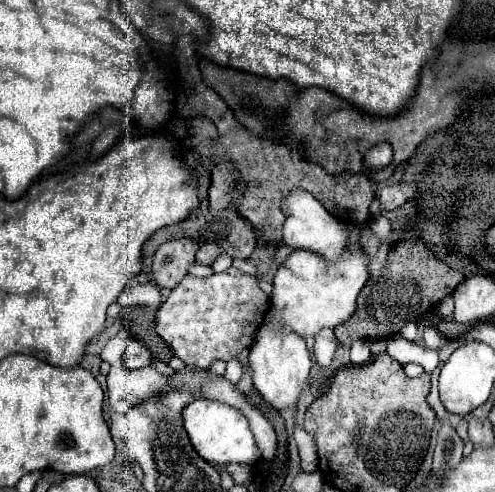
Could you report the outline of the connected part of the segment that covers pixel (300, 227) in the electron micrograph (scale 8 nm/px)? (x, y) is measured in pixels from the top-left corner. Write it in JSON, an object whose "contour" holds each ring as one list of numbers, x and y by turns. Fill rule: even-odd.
{"contour":[[291,191,291,195,283,197,283,213,285,213,285,223,283,223,283,243,295,249,307,249,323,255,327,261,335,261,345,245,347,245,347,233,345,227,331,215,327,209,309,193,309,191]]}

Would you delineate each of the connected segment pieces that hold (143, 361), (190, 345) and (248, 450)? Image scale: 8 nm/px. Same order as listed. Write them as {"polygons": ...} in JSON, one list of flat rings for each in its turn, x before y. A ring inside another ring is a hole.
{"polygons":[[[129,339,129,345,123,353,123,363,129,367,129,369,141,369,141,367,147,367,151,365,151,353,149,349,139,343,137,339]],[[235,267,203,279,187,275,159,307,157,333,173,347,175,355,185,361,187,367,207,369,215,359,229,361,245,347,251,347,267,307,269,299,261,291,257,277]],[[197,399,183,409,183,421,185,421,185,431,189,433,195,451,207,463,211,463,211,465,225,465,225,463,253,465,253,463,261,461,261,451,249,429,249,421,245,419,245,415,239,409,219,403,219,401]]]}

